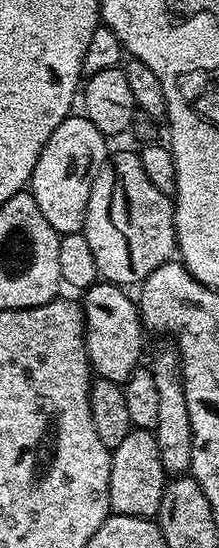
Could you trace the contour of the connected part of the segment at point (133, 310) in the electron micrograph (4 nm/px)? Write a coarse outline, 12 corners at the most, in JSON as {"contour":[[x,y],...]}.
{"contour":[[124,286],[84,292],[94,376],[122,385],[145,347],[138,304]]}

